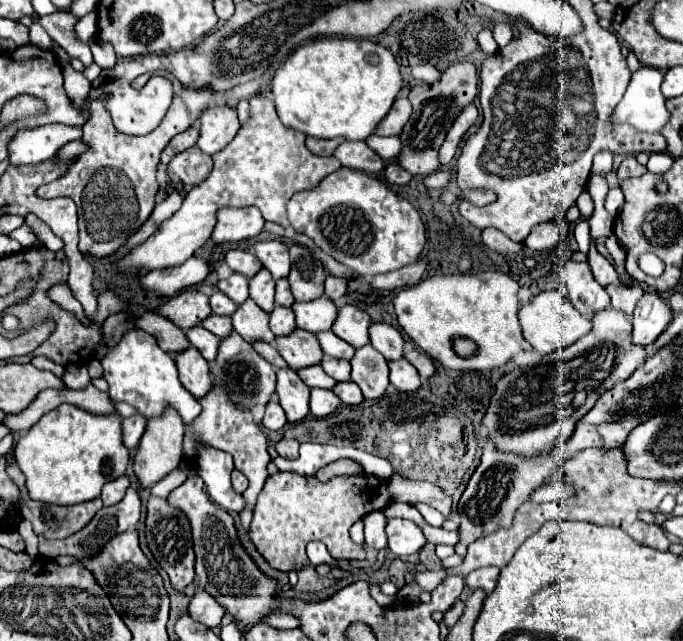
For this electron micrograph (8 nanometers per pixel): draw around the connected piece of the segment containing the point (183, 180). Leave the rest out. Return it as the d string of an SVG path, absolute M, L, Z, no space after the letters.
M193 146L193 148L177 154L171 160L167 174L175 186L181 186L181 184L193 186L193 184L203 182L209 176L211 168L213 168L211 156L201 152L197 146Z

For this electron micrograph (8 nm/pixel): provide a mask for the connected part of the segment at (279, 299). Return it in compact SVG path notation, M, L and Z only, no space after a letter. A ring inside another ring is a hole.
M281 278L279 282L277 282L277 294L275 294L275 302L279 304L279 306L293 306L293 302L295 302L295 298L293 298L293 294L291 294L291 288L289 288L289 282L285 280L285 278Z

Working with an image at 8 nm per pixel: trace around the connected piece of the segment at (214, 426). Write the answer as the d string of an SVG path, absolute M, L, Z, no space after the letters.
M215 386L205 398L201 398L201 406L203 406L203 412L199 414L199 418L193 420L191 426L187 426L187 432L185 432L185 442L183 442L185 456L189 460L193 460L193 450L197 448L197 444L207 444L211 448L229 452L233 456L235 468L241 470L247 476L247 480L249 480L249 488L243 494L243 498L247 500L247 510L241 512L241 524L243 524L243 528L249 534L253 504L255 504L257 494L261 492L261 488L263 488L263 484L265 484L265 480L269 476L267 474L267 464L269 464L271 456L267 452L267 438L263 436L261 428L253 422L251 412L239 410L235 404L231 404L221 386Z

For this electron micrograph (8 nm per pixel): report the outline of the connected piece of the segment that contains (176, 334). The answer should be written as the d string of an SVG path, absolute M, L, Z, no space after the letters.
M145 312L143 316L139 316L135 320L135 324L137 324L137 328L141 328L141 330L149 332L151 336L155 336L159 346L169 354L179 354L179 352L183 352L191 346L187 336L183 334L183 330L177 328L171 320L163 318L161 314Z

